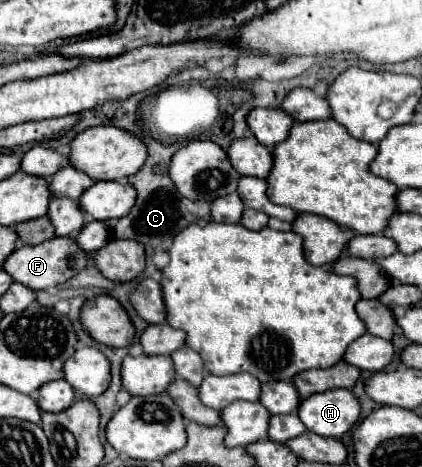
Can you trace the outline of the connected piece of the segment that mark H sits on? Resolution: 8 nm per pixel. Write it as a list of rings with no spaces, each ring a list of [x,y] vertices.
[[[325,390],[305,398],[299,406],[301,422],[319,436],[341,438],[359,420],[361,406],[351,390]]]

